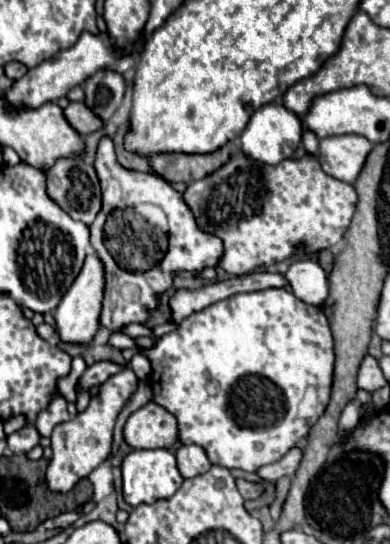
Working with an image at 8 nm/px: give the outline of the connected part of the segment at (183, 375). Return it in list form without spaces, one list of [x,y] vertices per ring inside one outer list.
[[[281,288],[281,290],[257,290],[257,292],[249,292],[249,294],[233,294],[233,298],[225,298],[221,302],[215,302],[213,306],[207,306],[205,310],[199,310],[197,314],[191,314],[173,332],[161,336],[155,342],[155,346],[151,346],[151,348],[136,347],[139,353],[151,362],[153,402],[163,406],[165,410],[169,410],[179,422],[179,442],[201,446],[207,452],[211,464],[225,466],[229,470],[231,468],[241,468],[241,470],[247,470],[247,472],[257,472],[261,466],[281,460],[303,436],[307,436],[307,432],[311,428],[307,422],[295,420],[295,408],[299,406],[305,390],[309,386],[313,386],[317,390],[319,406],[323,406],[323,398],[327,400],[327,396],[331,392],[331,374],[333,374],[335,356],[333,356],[333,338],[331,338],[327,316],[323,314],[321,308],[301,302],[299,298],[295,298],[293,292],[287,292],[285,288]]]

